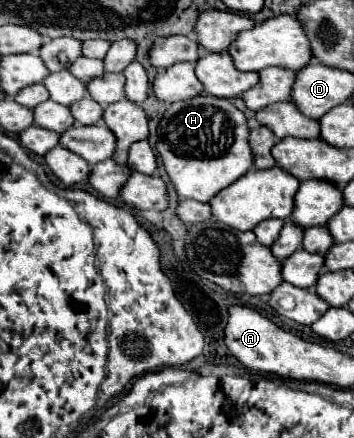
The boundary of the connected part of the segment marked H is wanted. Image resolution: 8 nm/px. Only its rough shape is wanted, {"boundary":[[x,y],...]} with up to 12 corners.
{"boundary":[[228,100],[174,102],[158,152],[180,198],[210,202],[254,166]]}

